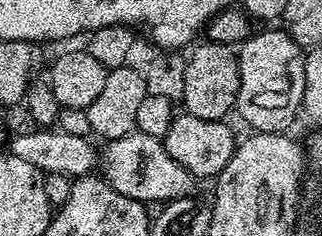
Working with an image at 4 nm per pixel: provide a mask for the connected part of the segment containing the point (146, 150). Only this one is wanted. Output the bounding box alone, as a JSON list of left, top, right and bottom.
[100,133,196,204]

